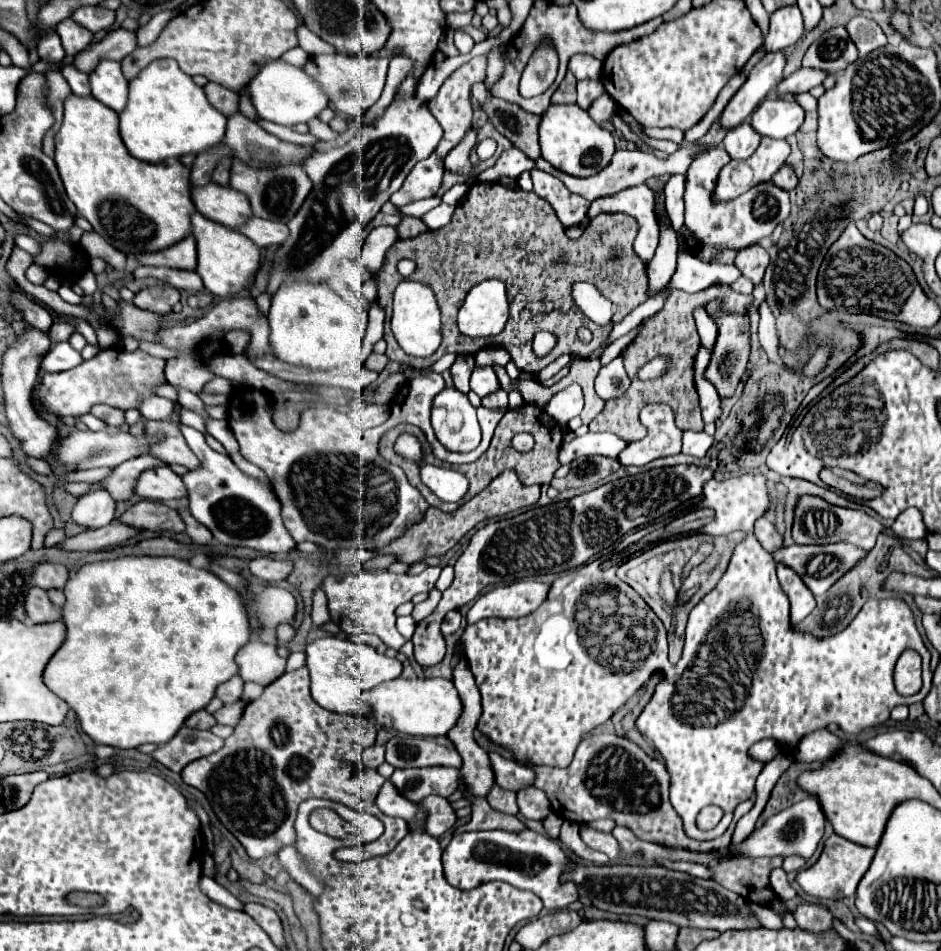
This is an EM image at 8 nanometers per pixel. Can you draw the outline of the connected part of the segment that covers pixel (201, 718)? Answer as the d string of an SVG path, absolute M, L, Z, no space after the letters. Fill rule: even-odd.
M204 709L192 713L192 715L184 721L184 725L188 725L188 727L196 727L196 729L210 729L214 723L216 723L214 717L212 717L210 713L206 713Z

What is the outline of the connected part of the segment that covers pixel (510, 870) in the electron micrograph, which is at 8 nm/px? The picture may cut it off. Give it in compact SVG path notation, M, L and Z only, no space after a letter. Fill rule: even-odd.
M500 829L464 831L452 837L452 841L448 843L442 855L444 875L452 887L470 891L490 881L504 881L516 889L536 893L548 911L564 909L570 903L578 901L574 883L560 885L564 859L566 853L558 845L558 841L552 841L546 835L538 835L530 829L522 833L508 833Z

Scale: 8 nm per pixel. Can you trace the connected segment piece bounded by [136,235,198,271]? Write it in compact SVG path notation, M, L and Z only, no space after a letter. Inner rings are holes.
M192 235L184 237L180 243L152 253L152 255L136 255L142 265L154 267L168 267L168 269L182 269L182 271L196 271L196 239Z

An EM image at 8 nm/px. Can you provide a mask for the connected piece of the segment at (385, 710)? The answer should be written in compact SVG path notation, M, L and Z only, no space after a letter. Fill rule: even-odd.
M434 677L434 679L396 679L382 683L380 687L362 695L366 703L372 705L376 723L386 729L396 729L408 735L420 737L444 737L458 723L462 715L462 703L452 681Z

